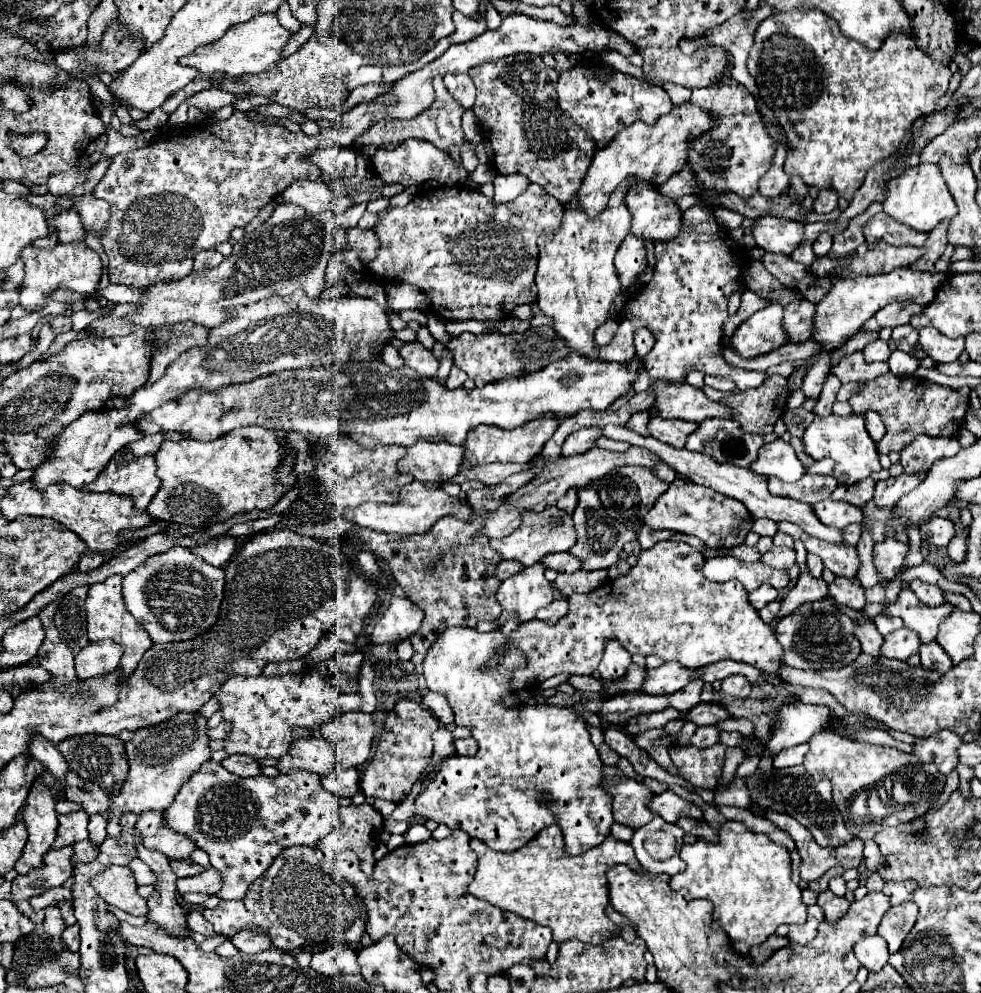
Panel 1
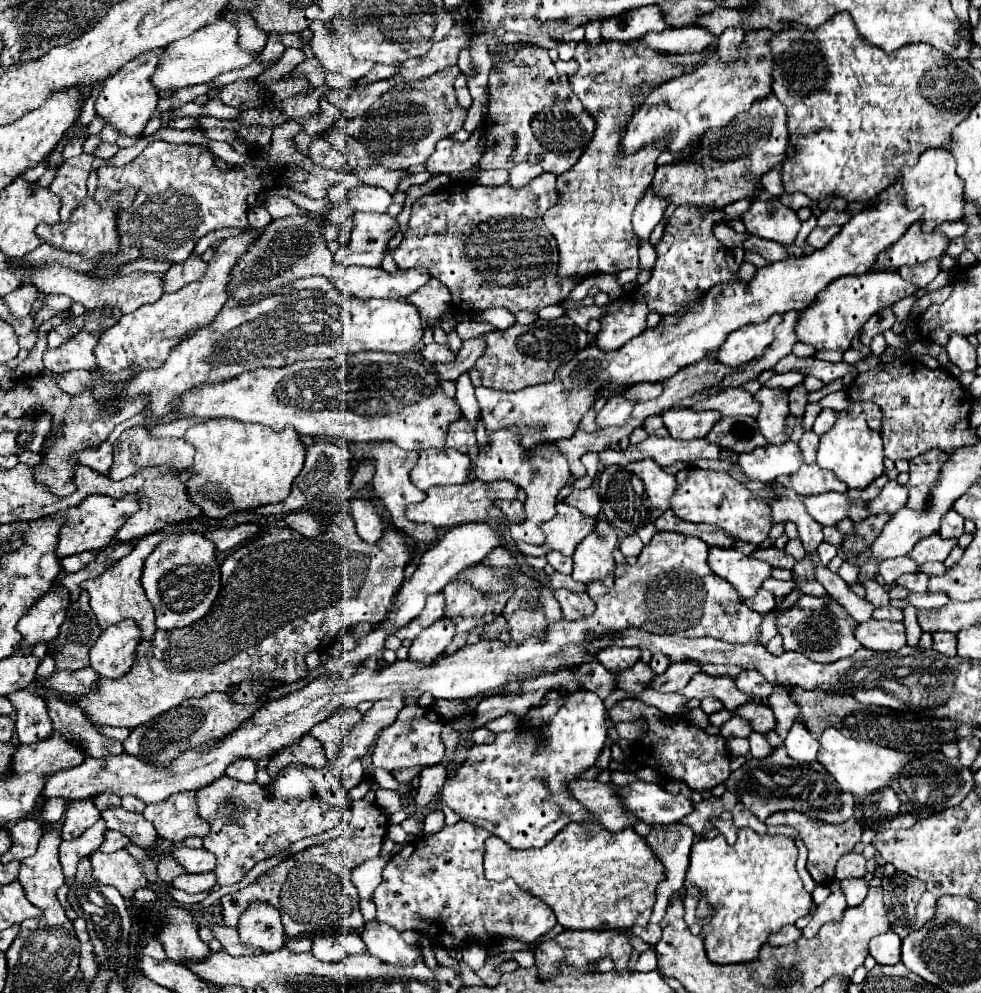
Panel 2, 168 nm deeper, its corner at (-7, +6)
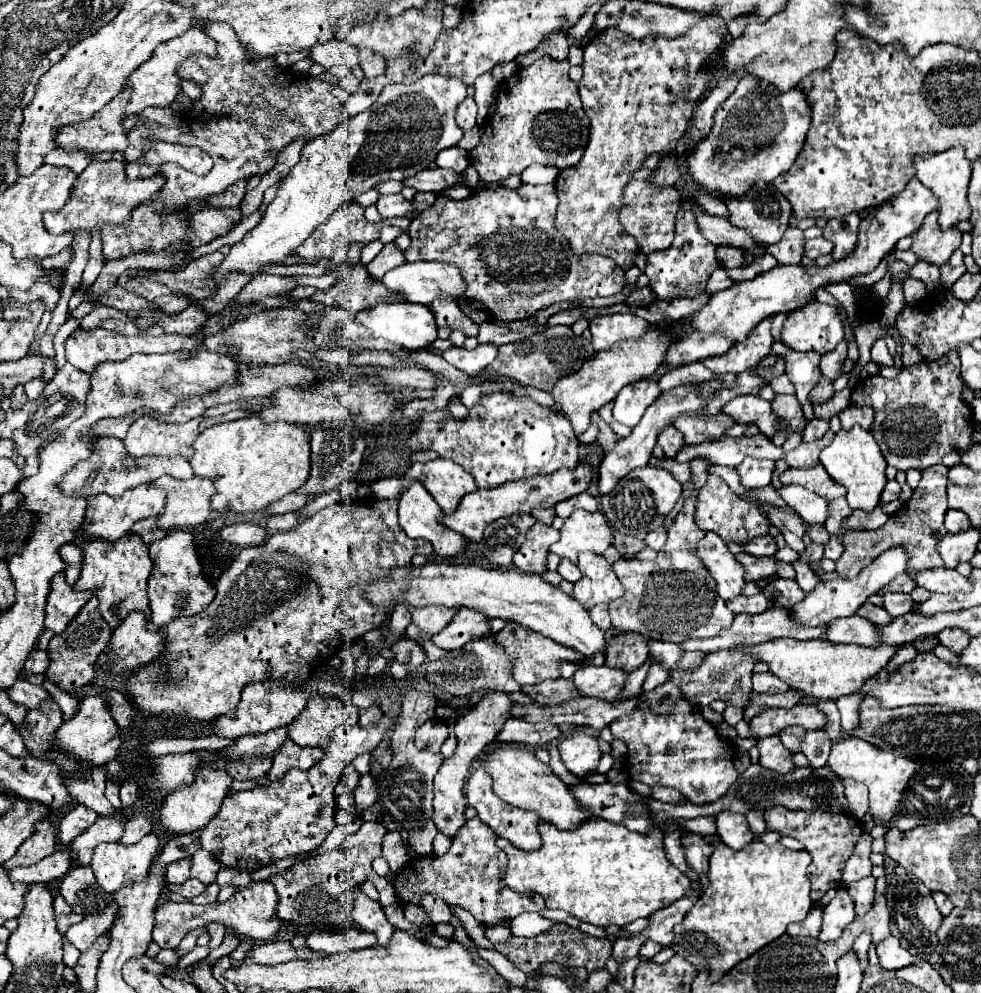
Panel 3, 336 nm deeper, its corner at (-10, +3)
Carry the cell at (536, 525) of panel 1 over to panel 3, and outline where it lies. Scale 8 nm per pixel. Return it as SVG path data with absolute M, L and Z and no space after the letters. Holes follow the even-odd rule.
M577 510L565 520L561 528L561 540L551 546L551 552L577 564L579 552L603 554L611 542L613 534L601 512Z

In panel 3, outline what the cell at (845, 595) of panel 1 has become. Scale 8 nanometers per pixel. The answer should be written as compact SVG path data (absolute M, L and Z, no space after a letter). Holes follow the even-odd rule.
M889 592L889 594L883 596L883 600L885 600L885 606L883 606L883 608L885 608L891 616L907 614L907 612L911 612L913 606L915 606L915 600L913 600L909 594L893 594L893 592Z

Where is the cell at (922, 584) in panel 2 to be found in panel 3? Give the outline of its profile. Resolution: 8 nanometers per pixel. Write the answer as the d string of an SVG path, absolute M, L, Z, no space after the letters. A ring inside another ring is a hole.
M899 574L893 582L889 582L885 588L879 590L879 594L883 596L885 592L911 592L917 584L907 576L907 574Z

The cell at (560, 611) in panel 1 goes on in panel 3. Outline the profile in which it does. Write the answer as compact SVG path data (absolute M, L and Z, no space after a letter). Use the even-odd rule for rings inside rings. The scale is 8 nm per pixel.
M597 604L597 608L591 608L589 610L589 616L591 620L601 628L601 630L607 630L611 626L611 618L609 618L609 610L605 604Z

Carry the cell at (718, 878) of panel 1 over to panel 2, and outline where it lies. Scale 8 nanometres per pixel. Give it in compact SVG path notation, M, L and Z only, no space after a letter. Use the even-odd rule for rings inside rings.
M748 827L738 829L738 841L728 845L722 835L714 839L694 839L690 867L686 871L686 907L690 893L704 891L716 907L710 927L704 931L706 951L714 963L754 961L768 935L810 913L812 895L804 889L796 873L798 849L788 835L760 835Z

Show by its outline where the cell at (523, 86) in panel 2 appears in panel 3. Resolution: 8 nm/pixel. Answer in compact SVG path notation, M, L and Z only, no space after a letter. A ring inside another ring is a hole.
M551 56L539 58L529 68L523 68L523 76L515 76L517 82L507 82L497 92L497 106L495 114L489 120L489 128L493 136L481 136L477 148L469 152L471 166L477 170L483 182L499 182L513 174L521 174L533 162L551 164L559 170L565 170L577 164L583 156L585 144L589 140L589 118L581 106L577 84L569 78L569 62L567 60L553 60Z

